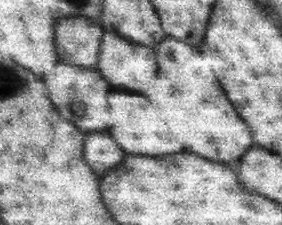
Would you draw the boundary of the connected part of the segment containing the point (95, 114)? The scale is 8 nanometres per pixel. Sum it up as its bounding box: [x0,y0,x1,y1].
[45,62,118,130]

